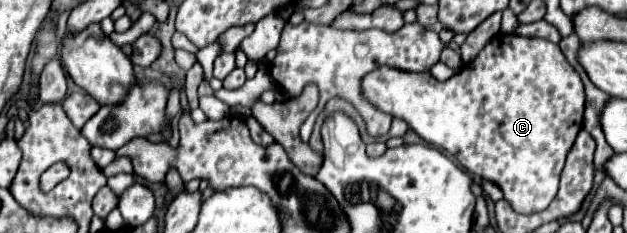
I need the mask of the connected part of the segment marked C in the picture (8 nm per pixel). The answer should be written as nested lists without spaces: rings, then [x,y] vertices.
[[[498,33],[474,61],[448,81],[438,81],[430,73],[378,67],[362,79],[362,89],[368,101],[392,117],[404,119],[426,143],[454,155],[472,175],[498,185],[516,213],[536,213],[552,203],[566,155],[582,129],[584,85],[560,47],[544,39]]]

